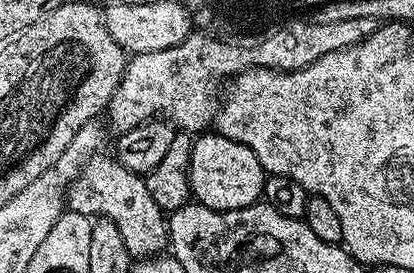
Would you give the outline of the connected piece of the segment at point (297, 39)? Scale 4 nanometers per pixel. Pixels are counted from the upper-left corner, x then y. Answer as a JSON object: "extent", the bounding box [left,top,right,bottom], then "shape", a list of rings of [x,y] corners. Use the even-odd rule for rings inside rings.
{"extent":[104,17,379,135],"shape":[[[373,17],[336,19],[329,24],[285,24],[267,30],[263,40],[244,45],[233,45],[233,40],[194,31],[176,47],[133,54],[126,62],[124,75],[104,113],[110,116],[115,134],[127,133],[140,123],[161,118],[170,122],[175,130],[198,135],[211,128],[214,116],[218,114],[220,90],[227,79],[233,79],[251,67],[283,71],[303,69],[324,55],[332,55],[332,51],[360,43],[378,27],[379,22]]]}

